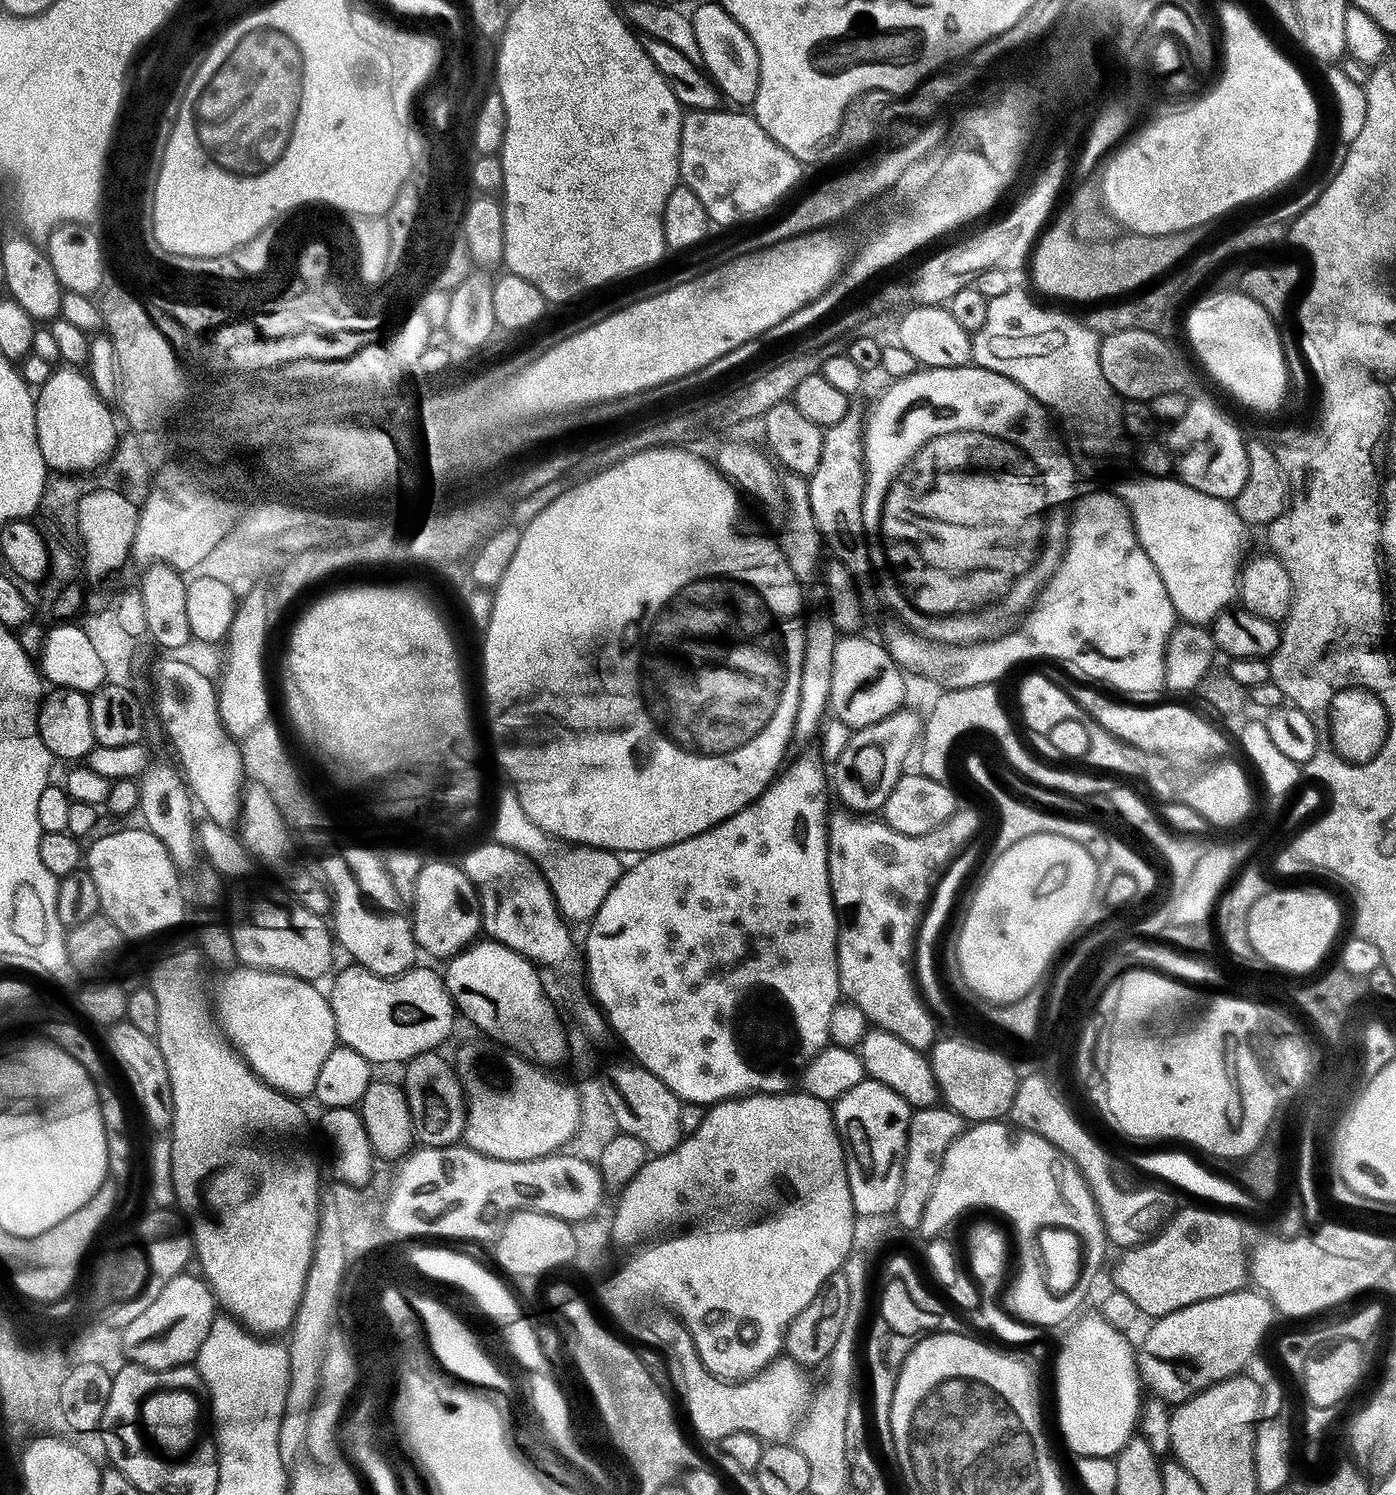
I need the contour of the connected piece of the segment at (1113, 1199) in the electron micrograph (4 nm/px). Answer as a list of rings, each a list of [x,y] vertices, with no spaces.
[[[1034,1074],[1029,1080],[1020,1076],[1008,1116],[1015,1127],[1025,1128],[1046,1138],[1062,1155],[1078,1165],[1080,1173],[1088,1181],[1088,1187],[1092,1189],[1096,1204],[1100,1207],[1100,1216],[1104,1219],[1104,1233],[1108,1235],[1109,1245],[1116,1247],[1117,1244],[1118,1249],[1125,1250],[1151,1239],[1168,1223],[1178,1208],[1175,1198],[1168,1193],[1171,1191],[1164,1186],[1123,1188],[1112,1173],[1114,1163],[1111,1155],[1102,1153],[1102,1148],[1097,1148],[1089,1139],[1090,1136],[1085,1135],[1081,1123],[1075,1122],[1077,1113],[1064,1101],[1064,1097],[1063,1091],[1052,1091],[1048,1079],[1041,1080]]]

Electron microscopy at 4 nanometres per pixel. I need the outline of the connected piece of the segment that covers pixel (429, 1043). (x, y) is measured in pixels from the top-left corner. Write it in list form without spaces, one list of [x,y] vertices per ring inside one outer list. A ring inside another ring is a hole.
[[[352,962],[349,968],[335,973],[336,981],[332,984],[330,999],[334,1010],[336,1034],[341,1045],[352,1052],[357,1052],[364,1060],[372,1064],[403,1065],[423,1052],[435,1052],[440,1043],[452,1032],[456,1024],[458,1009],[452,1003],[452,996],[444,984],[444,977],[432,968],[413,966],[401,976],[379,976],[370,969]]]

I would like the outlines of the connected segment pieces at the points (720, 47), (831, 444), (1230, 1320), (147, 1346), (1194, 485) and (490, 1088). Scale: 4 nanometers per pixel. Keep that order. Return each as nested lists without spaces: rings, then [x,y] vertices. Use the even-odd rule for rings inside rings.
[[[718,2],[700,4],[691,13],[694,36],[702,52],[702,68],[722,93],[725,101],[733,100],[736,106],[755,105],[760,85],[760,59],[754,42],[738,26],[734,18]]]
[[[850,408],[838,422],[825,427],[821,461],[807,481],[812,516],[823,543],[832,547],[831,555],[840,560],[856,582],[862,581],[868,572],[868,548],[864,545],[863,421],[863,413]]]
[[[1243,1290],[1194,1302],[1193,1305],[1174,1310],[1160,1319],[1153,1319],[1150,1324],[1152,1329],[1145,1334],[1144,1341],[1138,1344],[1140,1379],[1146,1385],[1147,1391],[1149,1388],[1154,1395],[1169,1400],[1169,1405],[1181,1404],[1183,1400],[1196,1396],[1218,1382],[1241,1375],[1247,1369],[1244,1367],[1255,1358],[1256,1351],[1272,1324],[1272,1316],[1274,1317],[1272,1303],[1263,1292]]]
[[[181,1274],[166,1282],[158,1298],[154,1298],[154,1302],[150,1302],[150,1306],[146,1306],[146,1310],[142,1310],[142,1314],[138,1314],[138,1318],[123,1331],[125,1354],[131,1363],[150,1370],[166,1370],[183,1368],[195,1361],[196,1355],[202,1350],[202,1342],[206,1342],[206,1334],[210,1334],[210,1326],[216,1321],[218,1305],[207,1283],[199,1275],[188,1275]]]
[[[1194,399],[1187,405],[1185,413],[1178,417],[1168,432],[1168,448],[1172,451],[1172,464],[1176,467],[1179,483],[1193,492],[1201,492],[1210,498],[1235,501],[1246,486],[1248,459],[1246,458],[1246,436],[1220,408],[1208,400]]]
[[[479,1038],[480,1040],[472,1040],[469,1044],[464,1044],[457,1050],[454,1055],[454,1067],[460,1085],[464,1087],[464,1105],[468,1108],[466,1114],[466,1122],[464,1123],[464,1135],[462,1137],[463,1143],[467,1144],[469,1148],[478,1150],[478,1154],[486,1154],[490,1158],[498,1158],[499,1160],[533,1160],[539,1156],[550,1156],[561,1151],[560,1148],[564,1143],[566,1145],[577,1135],[581,1130],[581,1110],[580,1110],[580,1093],[577,1085],[563,1084],[556,1076],[551,1076],[547,1067],[539,1064],[534,1064],[527,1060],[519,1052],[515,1052],[512,1048],[506,1048],[494,1043],[487,1038]]]

